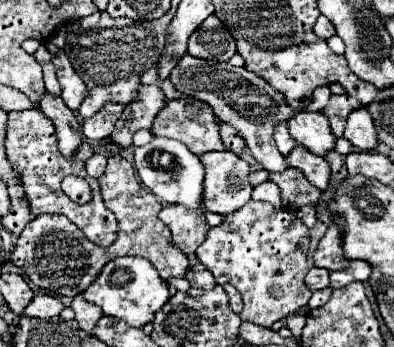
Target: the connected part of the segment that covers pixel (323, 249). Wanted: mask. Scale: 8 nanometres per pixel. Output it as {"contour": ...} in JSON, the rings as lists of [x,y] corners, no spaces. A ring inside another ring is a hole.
{"contour":[[[332,222],[314,252],[314,266],[334,272],[346,268],[348,264],[350,262],[342,258],[342,230],[336,222]]]}

